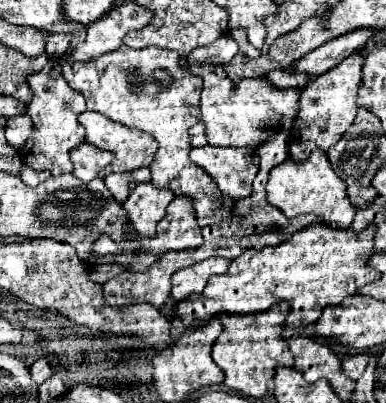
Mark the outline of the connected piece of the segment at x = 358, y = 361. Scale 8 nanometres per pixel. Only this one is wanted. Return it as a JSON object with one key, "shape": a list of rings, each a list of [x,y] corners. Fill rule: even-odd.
{"shape":[[[367,354],[347,356],[347,358],[343,360],[343,372],[345,372],[345,376],[349,376],[351,380],[357,382],[357,380],[363,376],[367,364],[369,364],[369,356],[367,356]]]}

